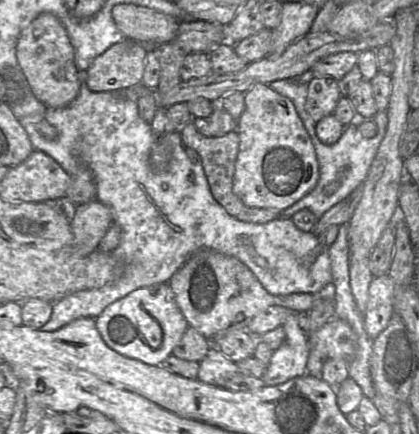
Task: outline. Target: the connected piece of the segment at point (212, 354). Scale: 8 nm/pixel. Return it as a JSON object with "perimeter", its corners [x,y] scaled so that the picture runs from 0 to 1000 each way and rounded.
{"perimeter":[[[504,795],[492,823],[477,834],[473,876],[539,894],[539,882],[558,864],[570,862],[566,836],[530,816],[513,797]]]}

